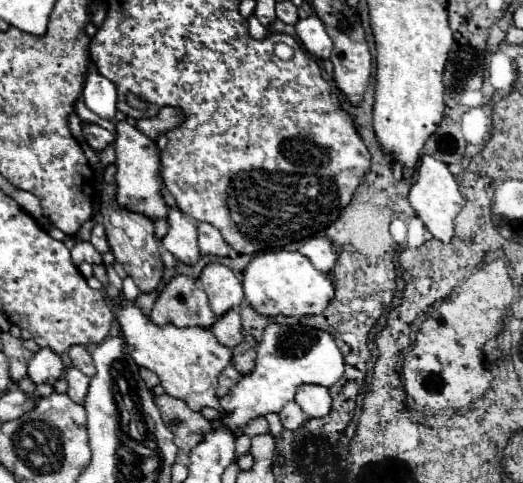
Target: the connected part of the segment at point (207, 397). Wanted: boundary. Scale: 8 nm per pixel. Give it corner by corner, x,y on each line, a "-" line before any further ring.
120,292
118,296
118,306
112,304
114,308
114,316
120,324
120,334
122,334
122,340
124,340
124,352
138,364
138,366
144,366
148,370
152,370
158,378
160,378
160,384
164,386
166,394
174,396
174,398
180,398
188,404
188,408
192,410
200,410
204,406
210,406
210,408
216,408
220,410
220,404
218,404
218,396
216,396
216,386
218,386
218,376
220,372
230,364
230,348
218,344
218,340
214,340
214,336
210,336
208,330
204,328
198,328
198,326
190,326
190,328
178,328
174,326
172,322
166,322
164,326
158,326
154,324
134,302
126,300
126,296

